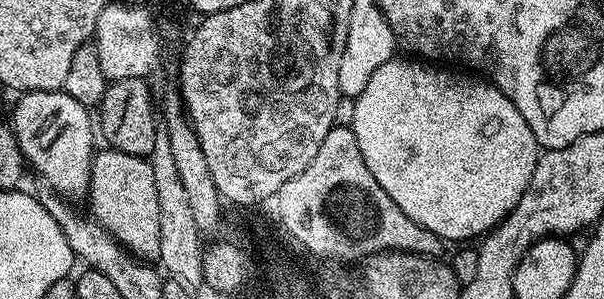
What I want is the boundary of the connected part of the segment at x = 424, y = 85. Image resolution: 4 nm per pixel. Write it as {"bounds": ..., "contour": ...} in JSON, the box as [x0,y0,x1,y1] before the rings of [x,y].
{"bounds":[352,55,540,242],"contour":[[[395,55],[388,63],[384,63],[384,67],[379,67],[372,75],[372,79],[368,79],[368,87],[364,87],[364,91],[353,102],[352,128],[356,135],[356,143],[360,143],[360,155],[364,155],[364,163],[368,163],[368,171],[376,175],[376,183],[380,183],[380,187],[384,187],[384,191],[392,195],[392,203],[396,203],[396,207],[400,207],[400,211],[404,211],[408,219],[420,223],[420,227],[432,231],[436,236],[441,237],[443,242],[473,242],[470,241],[473,237],[478,239],[489,234],[491,229],[497,227],[514,210],[516,203],[520,203],[520,195],[524,195],[528,183],[532,183],[532,171],[536,171],[536,163],[540,156],[538,140],[536,135],[532,135],[532,127],[524,123],[524,115],[516,111],[512,99],[505,97],[495,85],[491,85],[481,76],[471,75],[466,71],[455,71],[450,67],[439,67],[422,59],[406,60],[410,61],[401,61],[401,56]]]}

